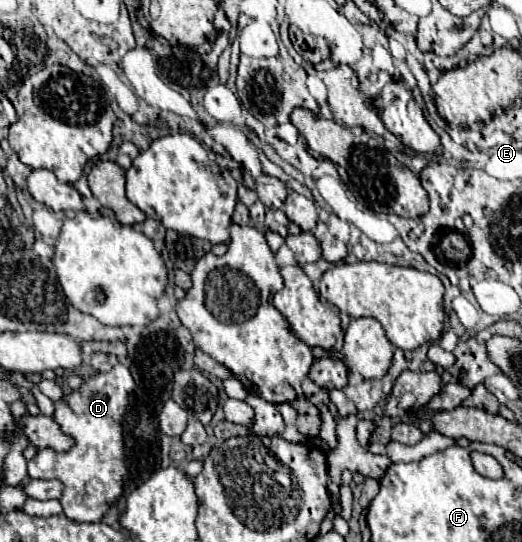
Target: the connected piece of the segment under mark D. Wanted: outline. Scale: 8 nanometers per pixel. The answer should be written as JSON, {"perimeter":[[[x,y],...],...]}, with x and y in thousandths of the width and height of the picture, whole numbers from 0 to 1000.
{"perimeter":[[[222,672],[207,690],[180,690],[153,720],[142,720],[138,727],[126,727],[119,742],[107,742],[103,775],[146,812],[146,823],[123,838],[111,838],[96,827],[77,830],[54,852],[54,878],[61,886],[111,882],[123,889],[115,930],[123,937],[123,952],[138,963],[192,963],[207,930],[234,911],[241,860],[230,771],[241,760],[259,712],[249,683],[234,672]]]}

